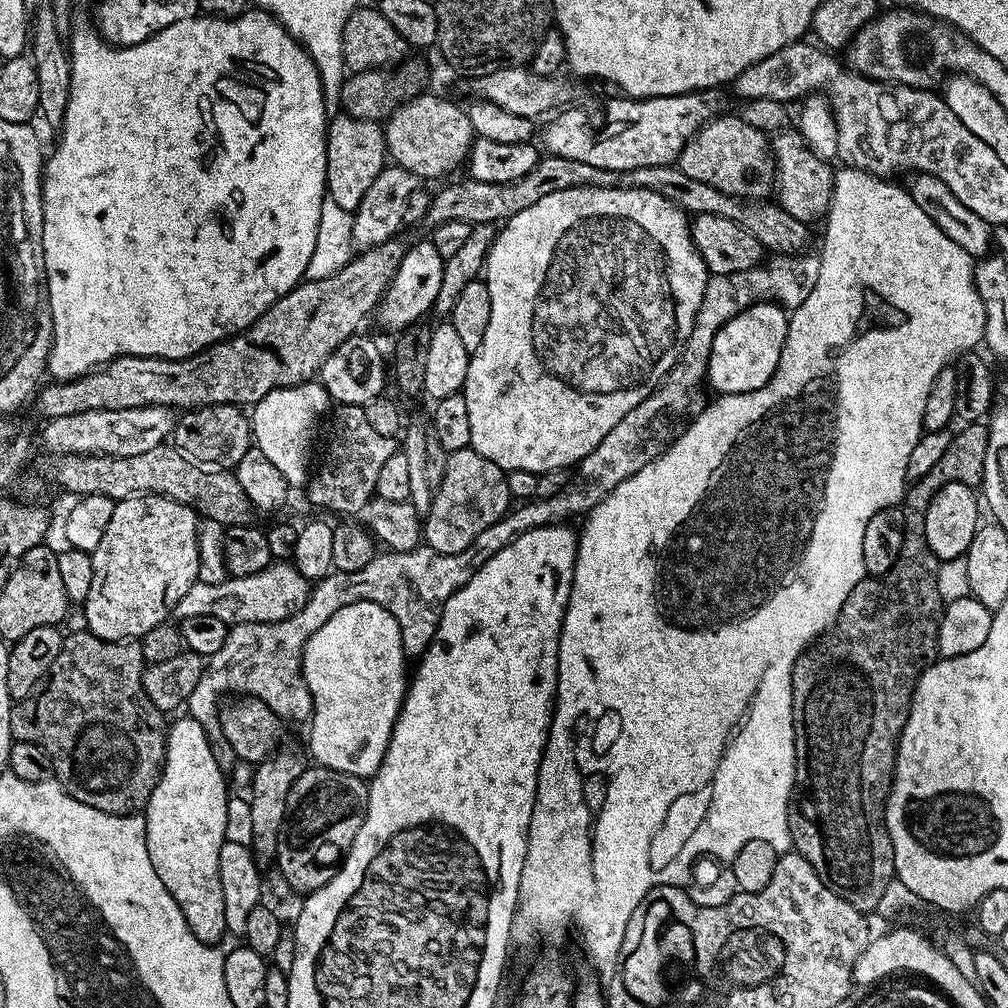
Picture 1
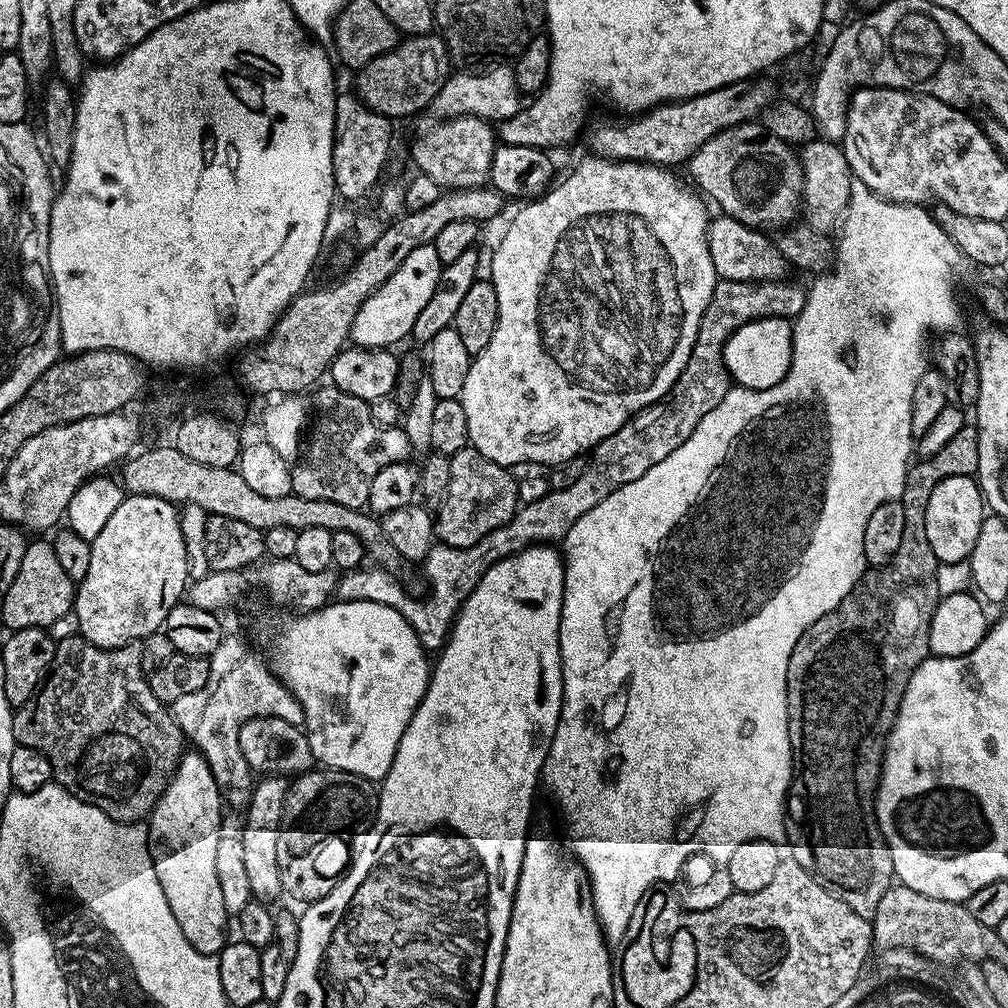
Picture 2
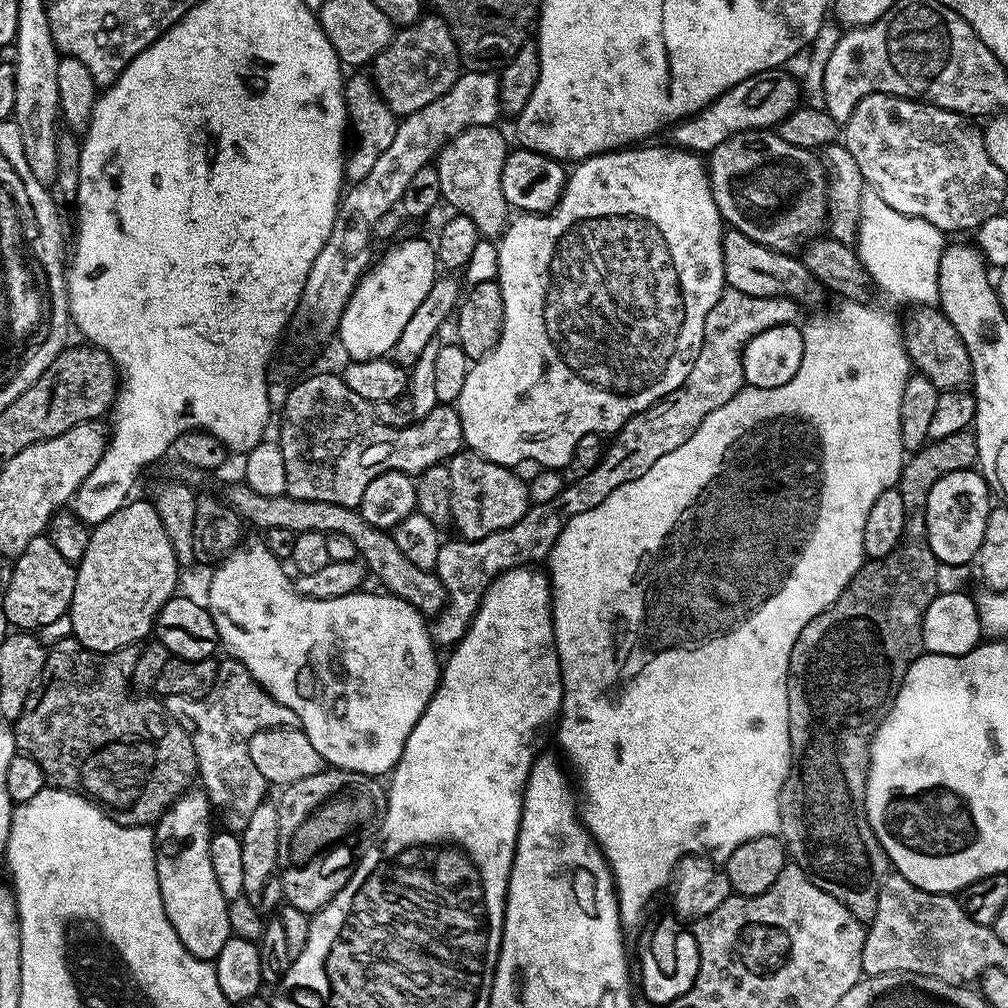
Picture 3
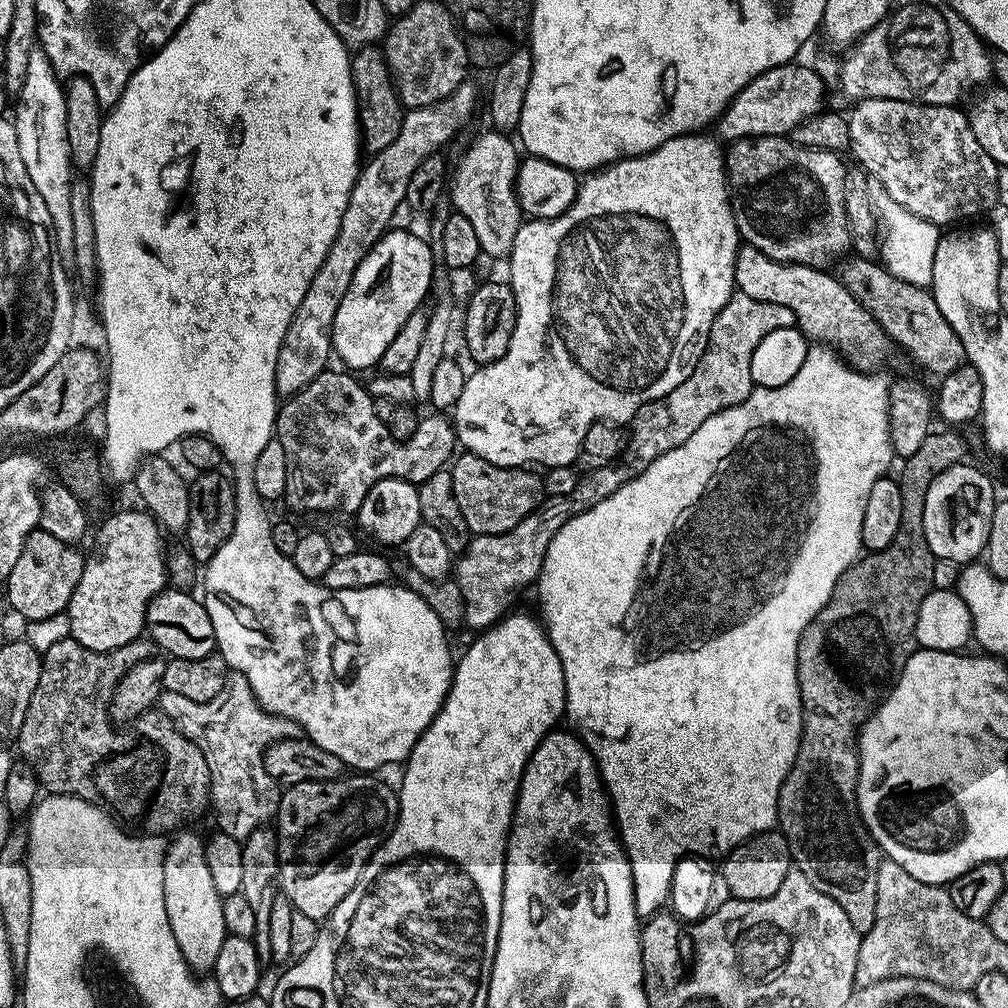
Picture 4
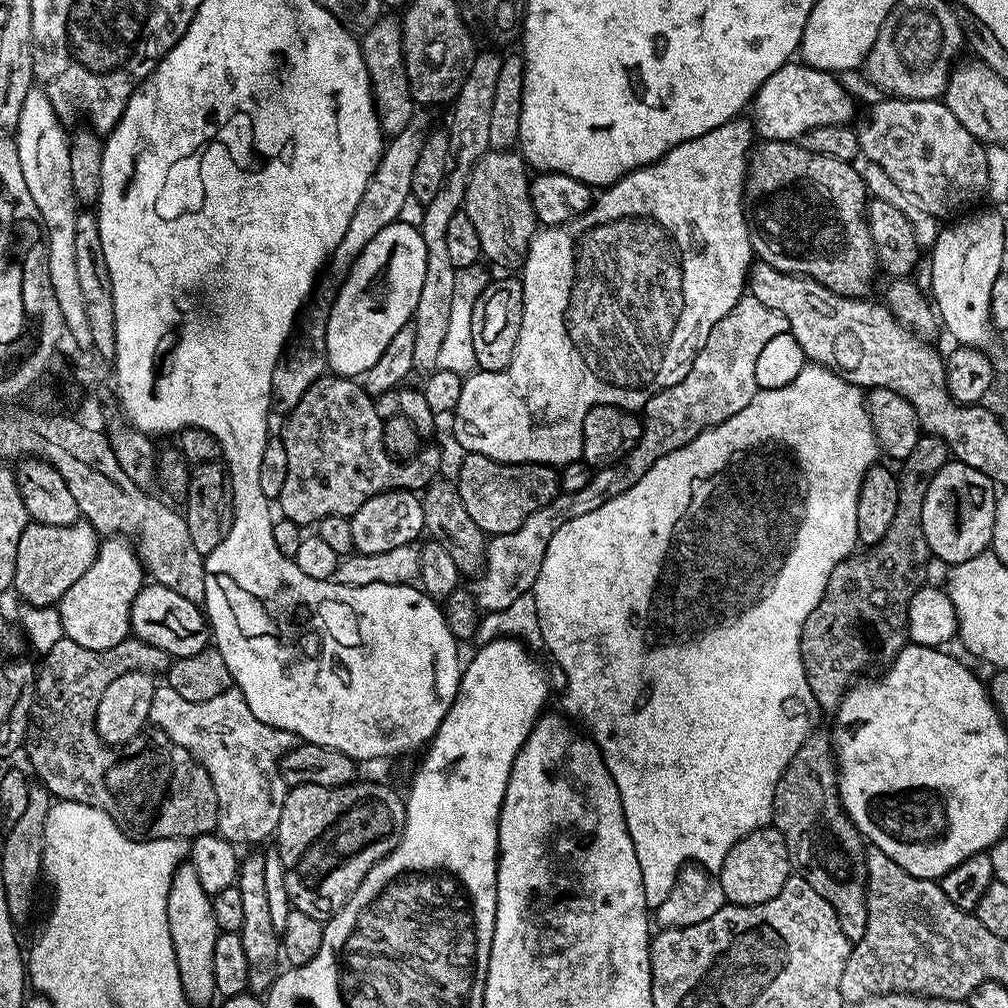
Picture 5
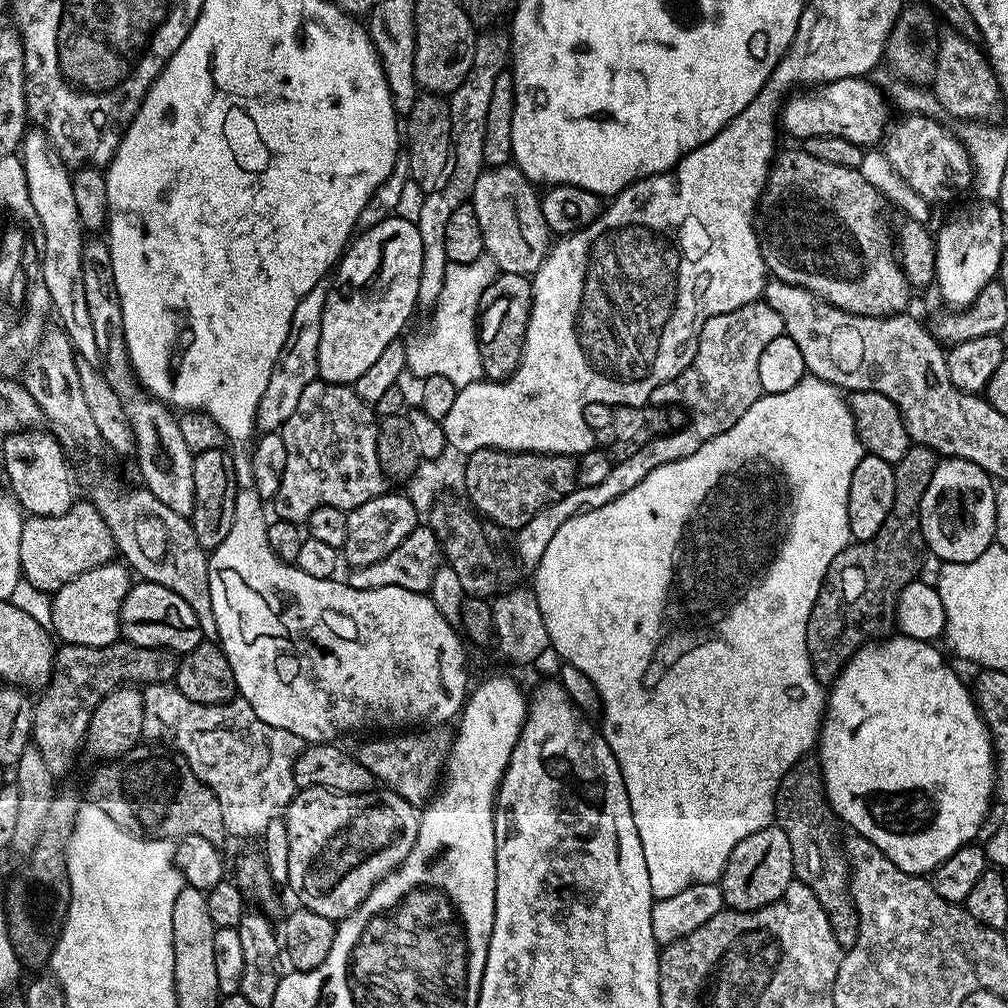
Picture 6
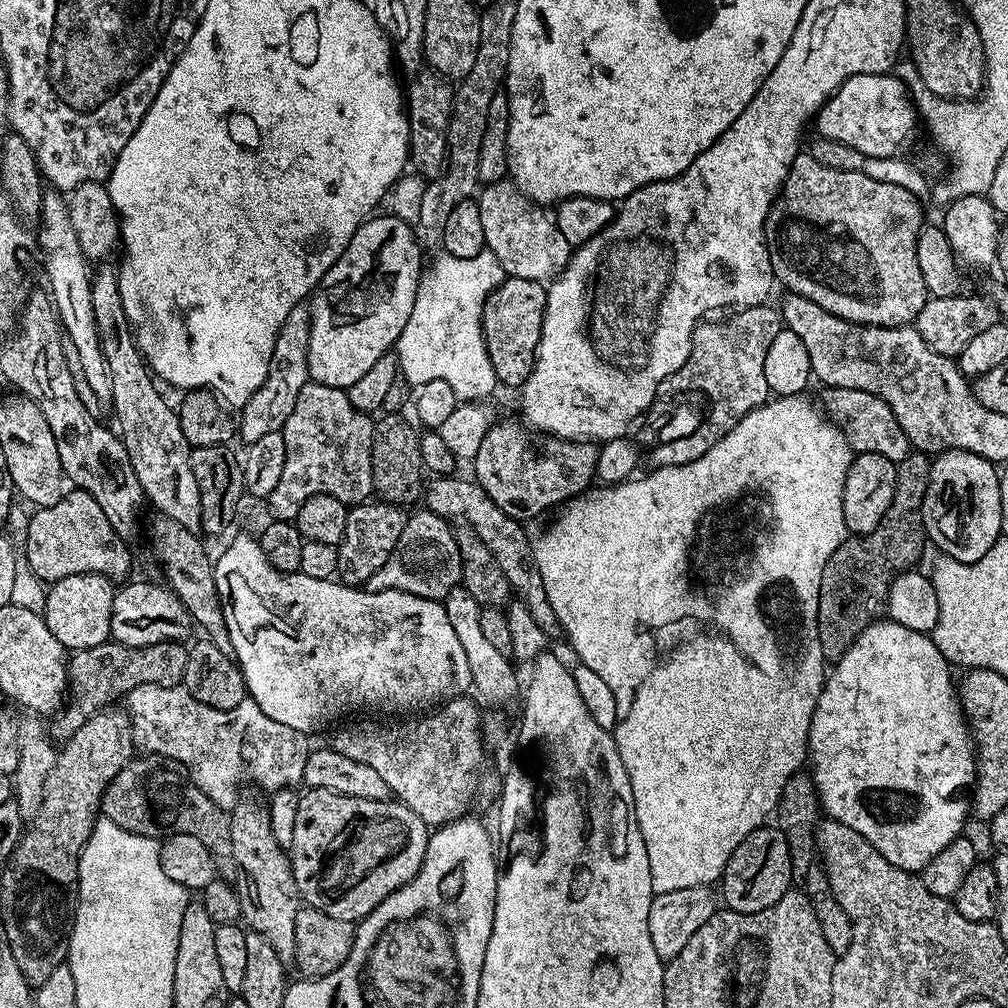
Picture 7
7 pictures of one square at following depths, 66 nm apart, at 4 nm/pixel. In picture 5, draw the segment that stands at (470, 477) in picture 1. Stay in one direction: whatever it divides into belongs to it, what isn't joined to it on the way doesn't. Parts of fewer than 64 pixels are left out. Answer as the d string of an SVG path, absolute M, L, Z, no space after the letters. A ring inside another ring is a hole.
M475 454L463 458L458 479L460 497L470 518L474 518L489 537L518 530L530 514L552 503L561 491L557 469L547 464L503 464Z

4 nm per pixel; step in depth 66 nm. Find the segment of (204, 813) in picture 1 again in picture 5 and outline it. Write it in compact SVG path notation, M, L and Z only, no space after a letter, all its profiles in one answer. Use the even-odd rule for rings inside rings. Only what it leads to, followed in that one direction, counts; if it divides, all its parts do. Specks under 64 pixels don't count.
M181 863L170 882L168 895L168 921L170 922L170 938L174 942L174 954L178 962L178 974L182 982L182 990L193 1006L208 1004L217 999L214 986L214 942L218 929L214 922L212 897L198 882L198 874L191 863Z

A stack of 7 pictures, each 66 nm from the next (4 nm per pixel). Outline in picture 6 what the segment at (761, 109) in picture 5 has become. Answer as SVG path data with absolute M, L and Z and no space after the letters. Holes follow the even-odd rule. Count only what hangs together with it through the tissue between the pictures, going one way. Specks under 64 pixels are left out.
M855 76L842 78L829 84L796 90L785 99L778 120L793 136L793 141L803 142L815 136L838 136L861 146L876 146L884 139L890 123L888 104L884 96L871 84L871 79Z

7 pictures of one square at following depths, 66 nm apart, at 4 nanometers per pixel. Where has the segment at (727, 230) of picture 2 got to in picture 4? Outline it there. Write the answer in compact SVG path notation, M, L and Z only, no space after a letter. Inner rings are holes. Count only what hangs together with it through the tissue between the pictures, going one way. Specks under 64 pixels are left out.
M741 243L736 252L736 288L758 302L774 302L794 310L796 327L809 341L831 346L842 353L849 365L860 370L876 370L888 356L890 339L880 323L856 301L831 271L805 264L787 264L762 254L754 246Z

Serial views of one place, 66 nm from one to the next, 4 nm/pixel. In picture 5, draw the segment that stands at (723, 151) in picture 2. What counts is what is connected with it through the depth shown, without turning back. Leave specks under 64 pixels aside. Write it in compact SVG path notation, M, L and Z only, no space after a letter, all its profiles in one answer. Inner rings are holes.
M765 140L755 145L748 161L748 177L744 179L744 217L748 219L748 241L763 263L791 276L817 280L839 296L864 298L869 295L874 252L868 232L866 205L870 200L861 169L838 158L826 158L806 150L790 140Z

